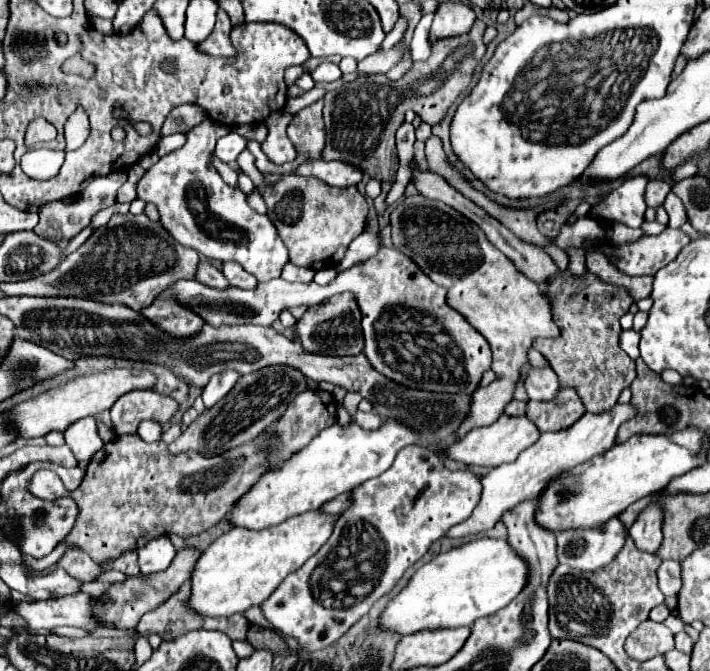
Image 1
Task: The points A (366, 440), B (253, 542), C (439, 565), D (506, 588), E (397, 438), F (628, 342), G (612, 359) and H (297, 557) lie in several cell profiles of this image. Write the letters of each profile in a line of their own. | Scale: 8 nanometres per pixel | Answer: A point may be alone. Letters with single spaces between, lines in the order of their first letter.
A E
B H
C D
F
G

